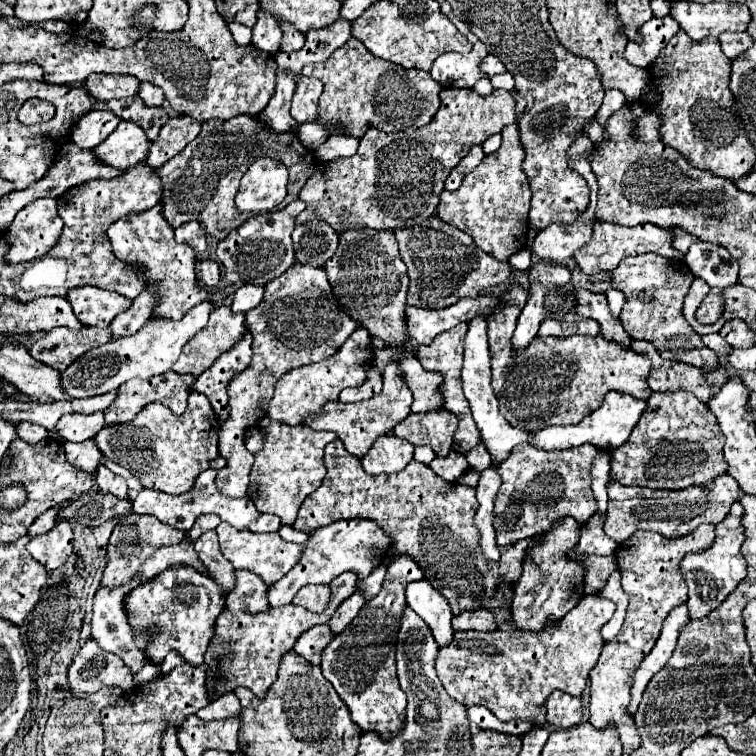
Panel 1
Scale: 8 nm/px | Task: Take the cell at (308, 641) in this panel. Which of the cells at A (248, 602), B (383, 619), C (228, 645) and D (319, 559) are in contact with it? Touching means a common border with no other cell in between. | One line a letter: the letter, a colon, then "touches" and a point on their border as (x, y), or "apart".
A: apart
B: touches (324, 648)
C: touches (307, 629)
D: apart

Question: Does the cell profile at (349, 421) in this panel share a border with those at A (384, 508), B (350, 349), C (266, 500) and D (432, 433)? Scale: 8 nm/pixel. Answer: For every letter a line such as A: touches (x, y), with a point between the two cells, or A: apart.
A: touches (346, 449)
B: touches (320, 410)
C: touches (321, 430)
D: touches (400, 421)

